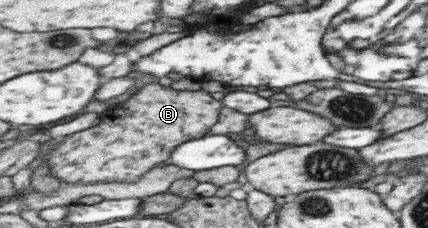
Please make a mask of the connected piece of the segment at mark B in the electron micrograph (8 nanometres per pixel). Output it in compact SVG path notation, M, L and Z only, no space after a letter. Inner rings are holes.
M148 83L128 102L106 109L106 118L97 126L60 138L43 162L50 163L50 173L61 182L135 181L160 162L170 160L172 151L180 144L208 135L219 121L223 107L223 101L216 100L206 90L174 90L159 83ZM136 118L142 122L142 128L138 126L138 132L130 132L130 126L136 126Z

